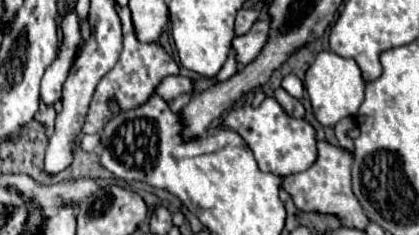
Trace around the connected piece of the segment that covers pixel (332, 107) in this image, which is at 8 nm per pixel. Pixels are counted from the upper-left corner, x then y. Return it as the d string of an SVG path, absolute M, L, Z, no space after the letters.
M321 51L313 65L305 73L305 89L309 93L309 101L315 113L315 119L321 125L333 127L343 117L353 117L359 111L359 105L363 103L363 89L365 81L361 77L361 71L353 59L345 59L335 55L333 51Z

